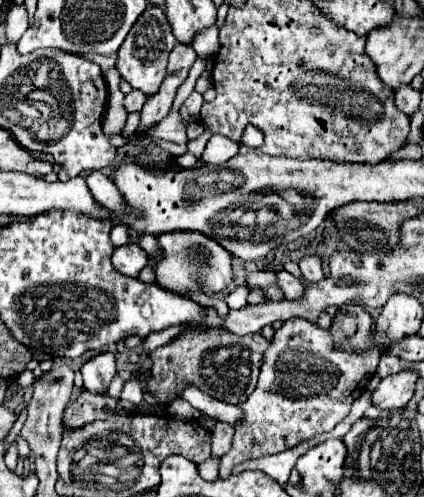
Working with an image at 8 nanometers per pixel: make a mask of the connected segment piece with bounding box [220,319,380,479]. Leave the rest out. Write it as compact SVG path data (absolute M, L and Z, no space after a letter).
M288 319L276 331L274 341L264 353L262 375L254 393L248 397L246 403L238 405L244 411L244 421L234 427L232 447L220 459L220 479L226 479L232 467L242 461L258 459L262 455L272 455L278 451L288 451L290 447L296 447L296 443L332 431L348 415L350 405L362 395L362 391L366 391L368 381L376 373L378 361L380 351L376 347L370 347L366 355L362 355L362 351L342 351L342 347L334 347L334 339L330 339L328 329L322 329L306 319Z

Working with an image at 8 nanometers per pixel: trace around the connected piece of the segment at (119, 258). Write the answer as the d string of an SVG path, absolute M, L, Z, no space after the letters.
M130 243L130 245L118 247L114 251L112 263L114 263L116 271L120 271L122 275L138 277L138 273L146 267L146 253L136 243Z

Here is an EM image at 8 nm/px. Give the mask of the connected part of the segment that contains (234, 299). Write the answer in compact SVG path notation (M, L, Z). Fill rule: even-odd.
M236 287L224 301L228 305L228 309L242 309L246 305L246 297L248 297L248 289L246 287Z

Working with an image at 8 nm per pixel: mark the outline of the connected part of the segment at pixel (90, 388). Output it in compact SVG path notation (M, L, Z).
M102 353L90 359L88 363L82 365L82 377L84 377L84 389L88 393L104 395L110 381L116 375L116 365L114 365L114 355L112 353Z

